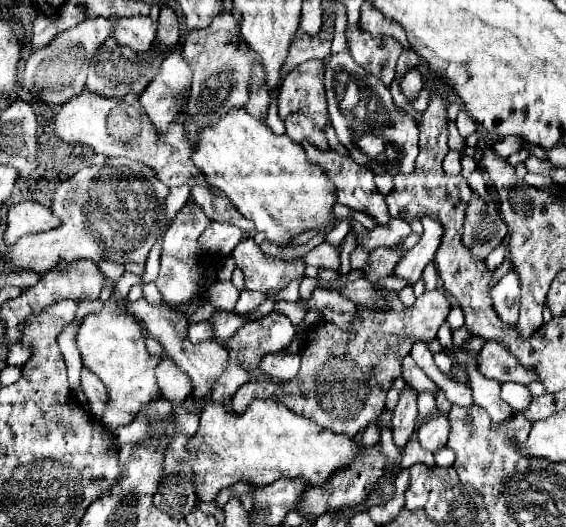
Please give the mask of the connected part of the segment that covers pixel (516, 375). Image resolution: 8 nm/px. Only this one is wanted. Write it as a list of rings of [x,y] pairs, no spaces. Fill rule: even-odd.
[[[488,341],[480,351],[478,369],[500,383],[504,381],[518,381],[518,383],[532,383],[538,381],[538,373],[534,369],[526,369],[520,361],[510,353],[504,341]]]

